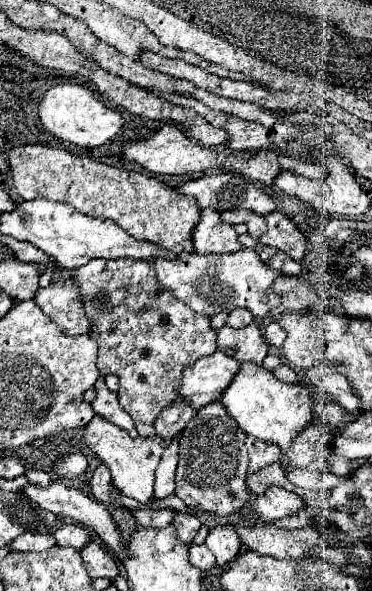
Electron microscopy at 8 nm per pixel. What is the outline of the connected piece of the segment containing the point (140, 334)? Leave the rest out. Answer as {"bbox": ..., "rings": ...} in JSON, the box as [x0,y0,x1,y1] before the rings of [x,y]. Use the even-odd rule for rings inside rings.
{"bbox":[54,258,216,438],"rings":[[[98,258],[76,270],[58,268],[54,280],[66,274],[76,278],[82,288],[86,314],[92,324],[90,336],[98,342],[100,348],[98,352],[100,374],[102,376],[116,374],[120,378],[120,388],[118,388],[120,406],[132,416],[138,434],[142,438],[154,436],[156,416],[174,402],[174,394],[178,394],[178,382],[182,378],[182,370],[190,362],[196,362],[198,358],[216,352],[216,332],[210,326],[210,318],[202,314],[194,314],[194,310],[190,310],[186,304],[174,298],[174,294],[162,290],[154,274],[154,264],[150,262],[138,262],[132,258],[118,258],[118,260]]]}

